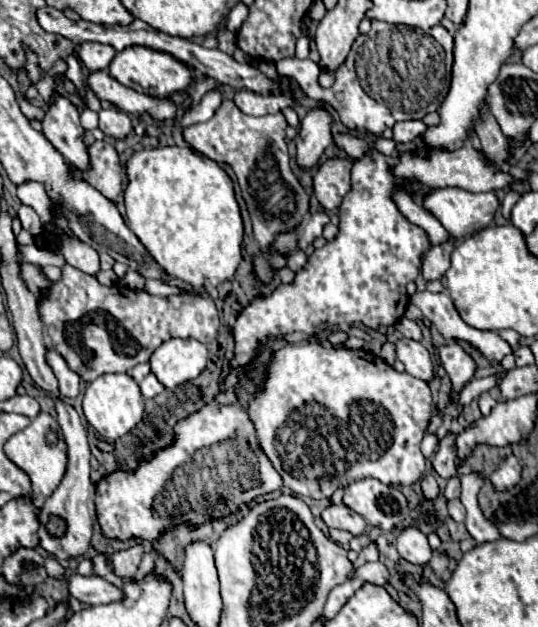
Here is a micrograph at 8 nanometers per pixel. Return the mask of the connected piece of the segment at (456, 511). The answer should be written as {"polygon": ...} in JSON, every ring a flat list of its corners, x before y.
{"polygon":[[454,499,448,503,448,511,450,511,450,517,456,521,456,523,464,523,466,519,466,509,464,505,460,503,460,499]]}

